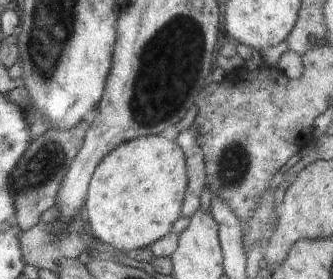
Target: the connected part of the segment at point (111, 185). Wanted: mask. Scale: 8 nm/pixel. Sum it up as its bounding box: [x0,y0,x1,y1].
[85,135,187,251]

